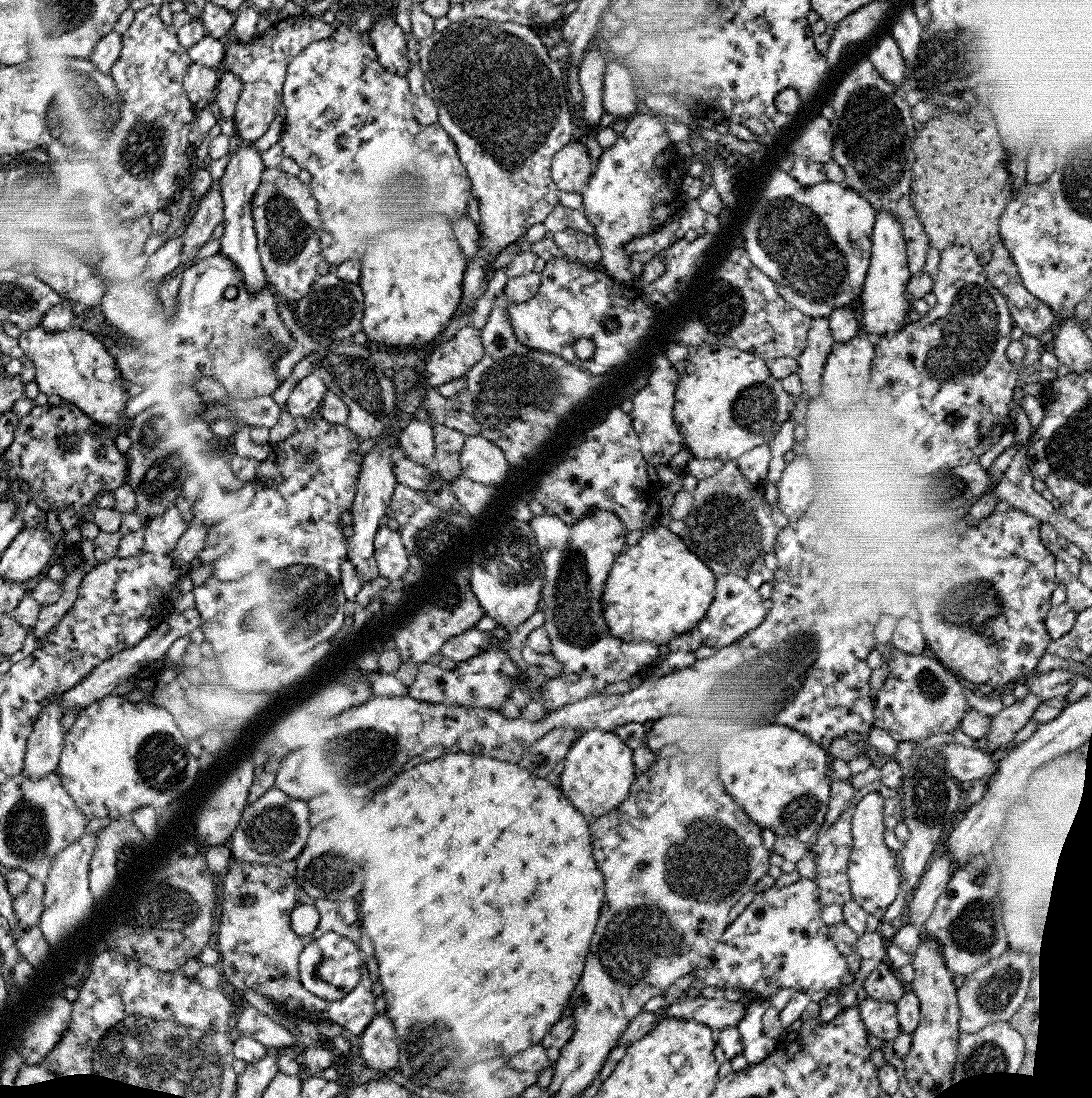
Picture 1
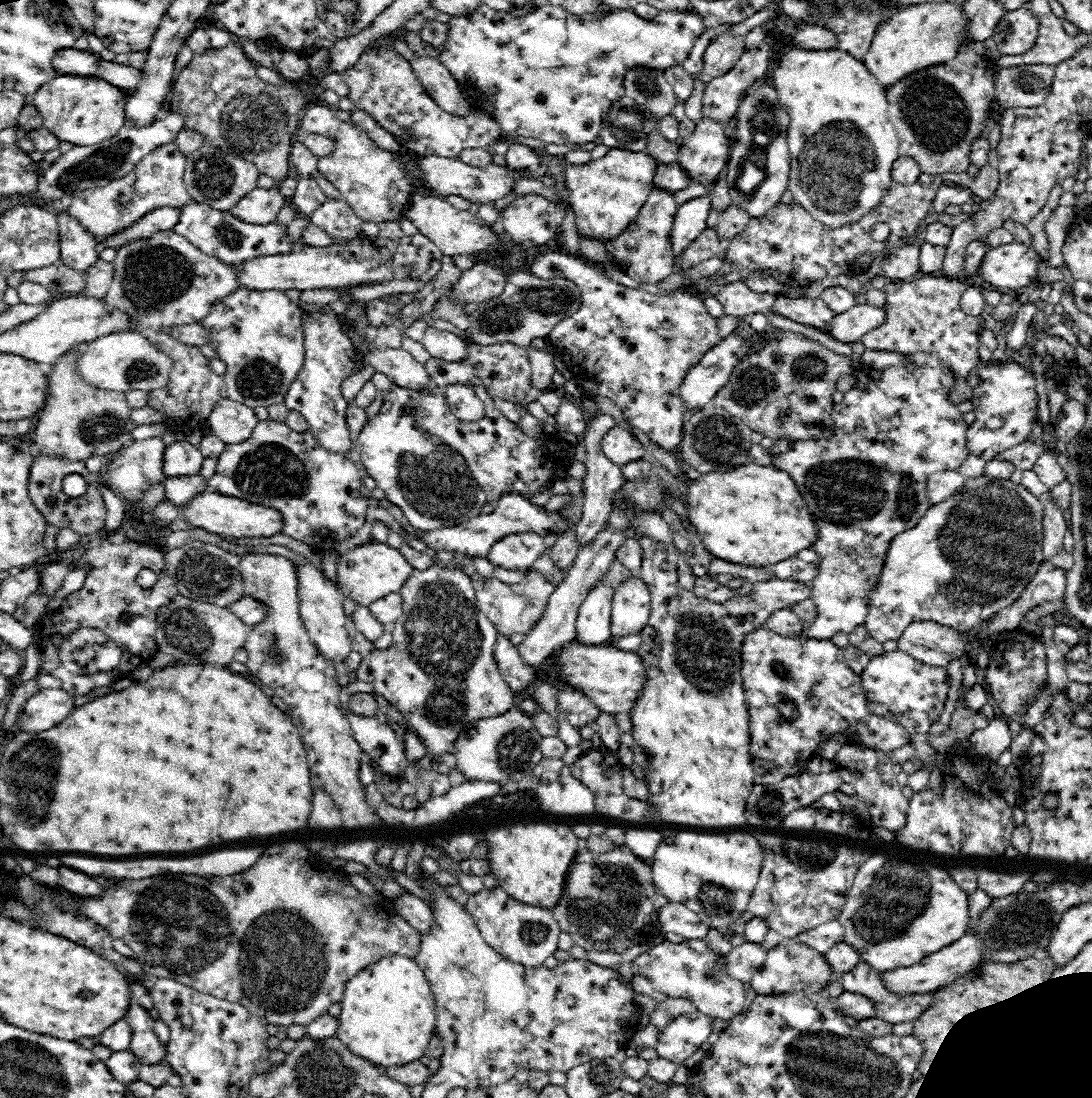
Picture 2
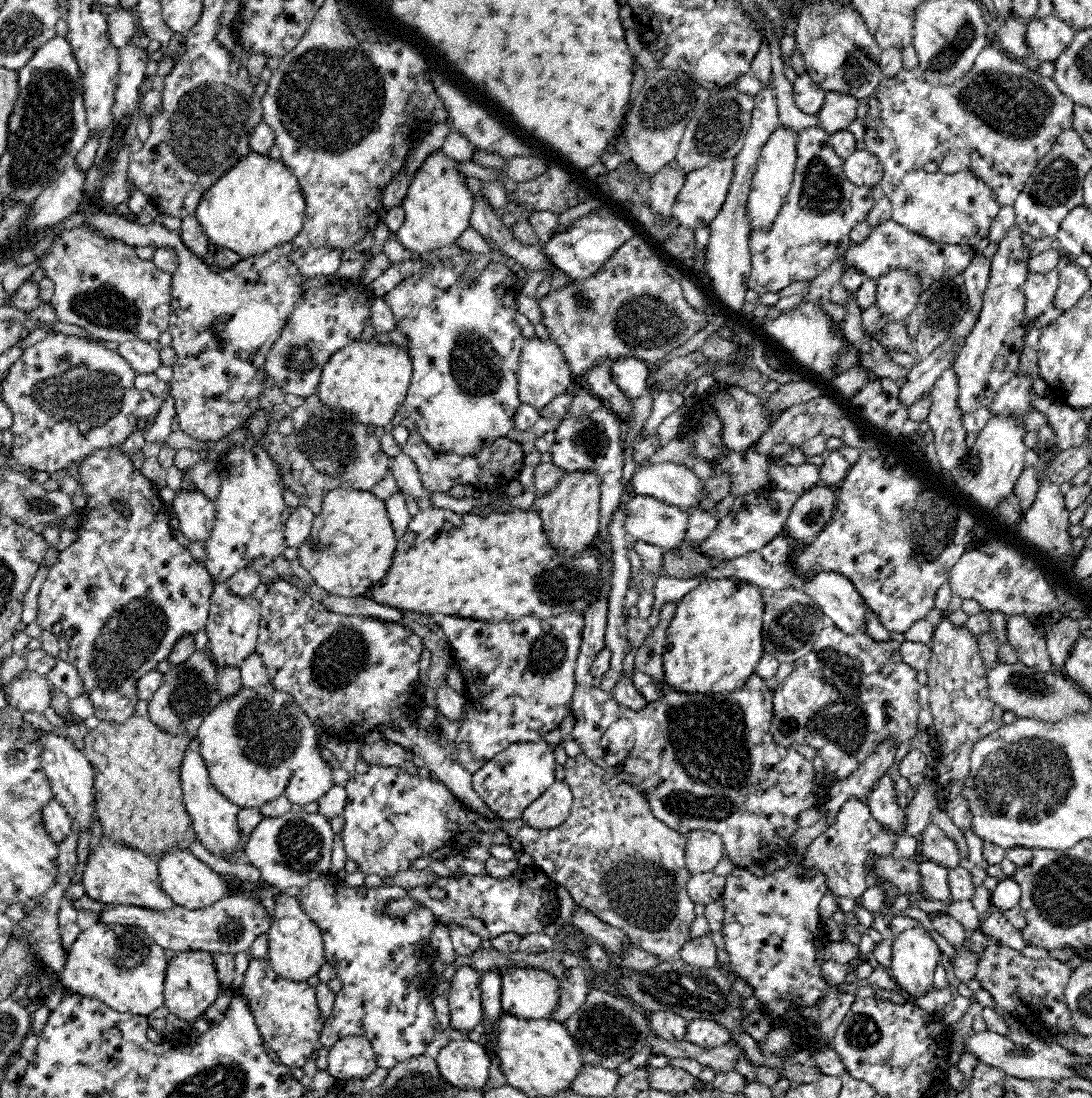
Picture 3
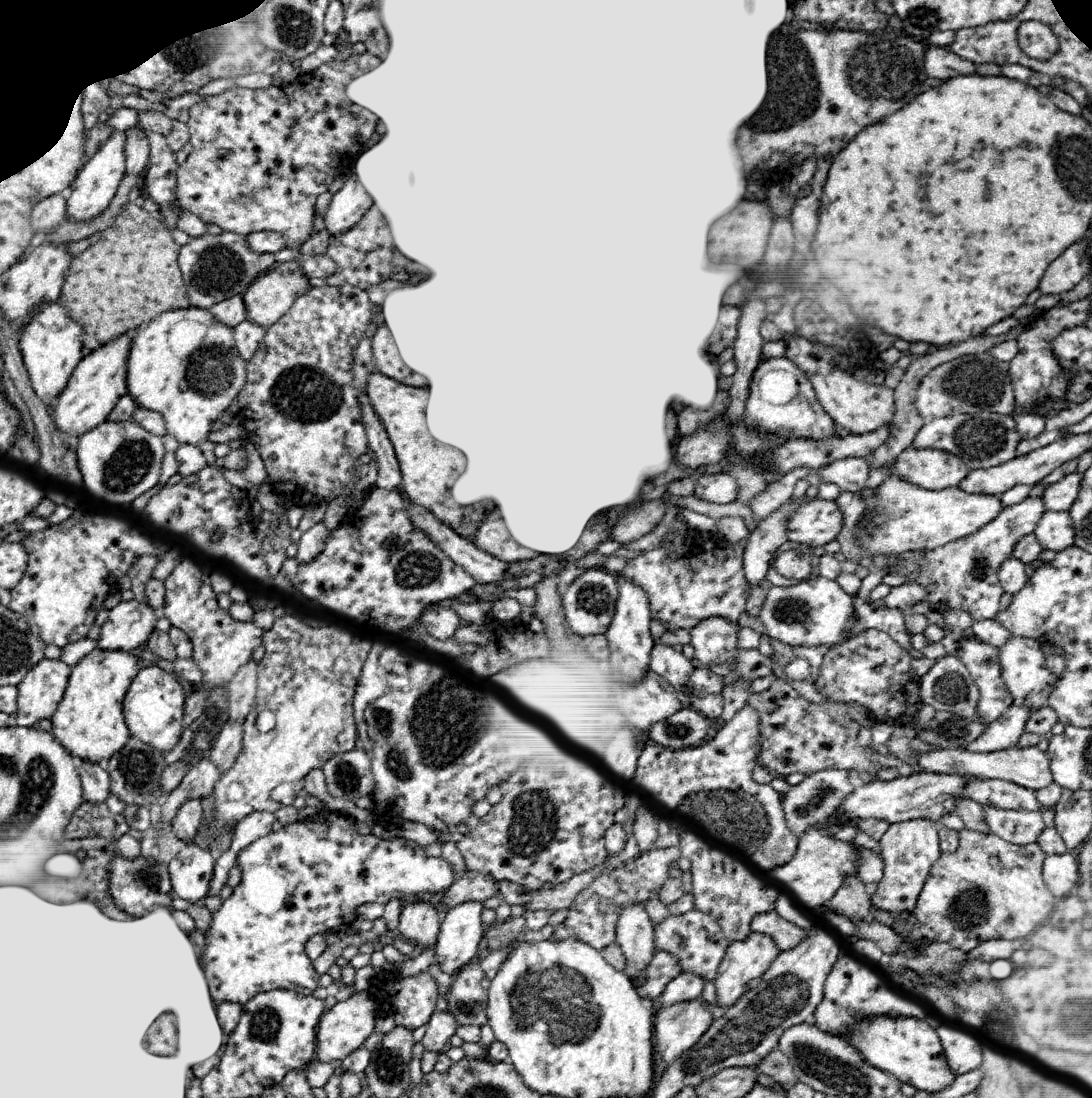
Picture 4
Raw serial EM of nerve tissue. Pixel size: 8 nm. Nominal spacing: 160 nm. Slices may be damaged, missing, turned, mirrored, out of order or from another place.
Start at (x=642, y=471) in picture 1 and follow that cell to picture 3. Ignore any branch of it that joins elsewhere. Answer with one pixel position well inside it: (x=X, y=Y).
(x=494, y=467)

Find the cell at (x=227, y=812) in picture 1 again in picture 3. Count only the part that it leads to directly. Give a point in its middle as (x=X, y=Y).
(x=776, y=162)

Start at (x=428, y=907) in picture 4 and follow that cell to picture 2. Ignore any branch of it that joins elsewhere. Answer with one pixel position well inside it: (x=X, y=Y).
(x=1040, y=147)

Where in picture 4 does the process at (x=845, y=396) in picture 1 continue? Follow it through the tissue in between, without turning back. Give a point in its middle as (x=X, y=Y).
(x=270, y=299)

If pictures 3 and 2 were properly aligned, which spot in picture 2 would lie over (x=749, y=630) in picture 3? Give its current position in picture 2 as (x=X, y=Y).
(x=728, y=476)

